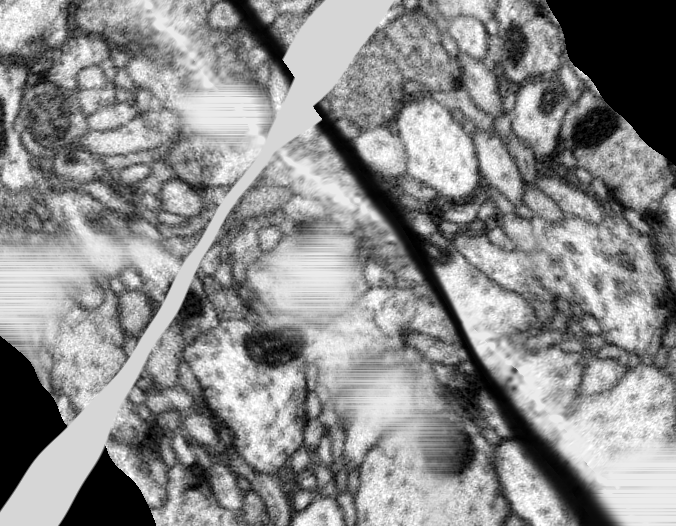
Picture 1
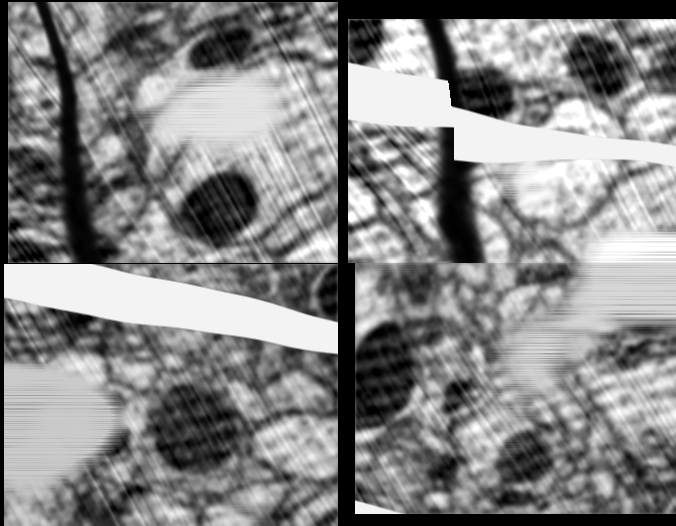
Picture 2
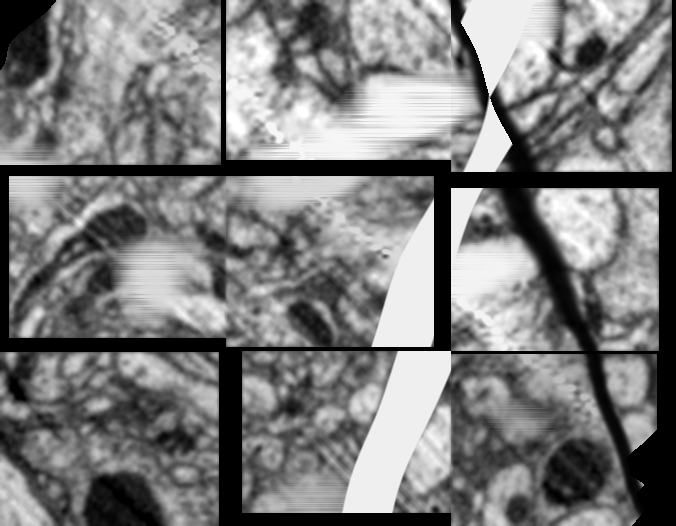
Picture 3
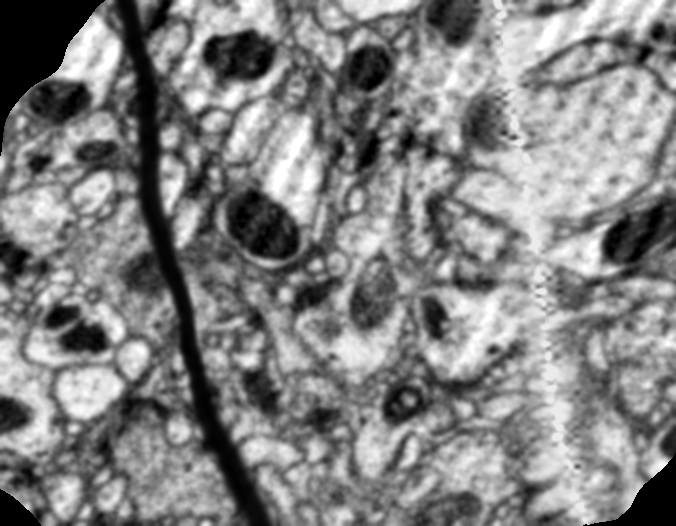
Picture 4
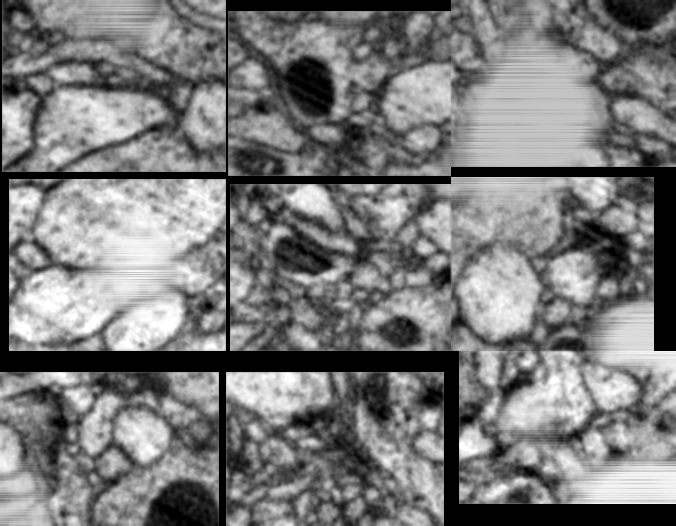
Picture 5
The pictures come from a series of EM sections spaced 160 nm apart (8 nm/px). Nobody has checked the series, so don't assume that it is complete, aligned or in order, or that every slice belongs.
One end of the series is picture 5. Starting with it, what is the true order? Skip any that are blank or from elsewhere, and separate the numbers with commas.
5, 3, 1, 4, 2

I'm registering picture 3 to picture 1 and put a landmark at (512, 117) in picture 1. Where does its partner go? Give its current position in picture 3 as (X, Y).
(487, 477)

